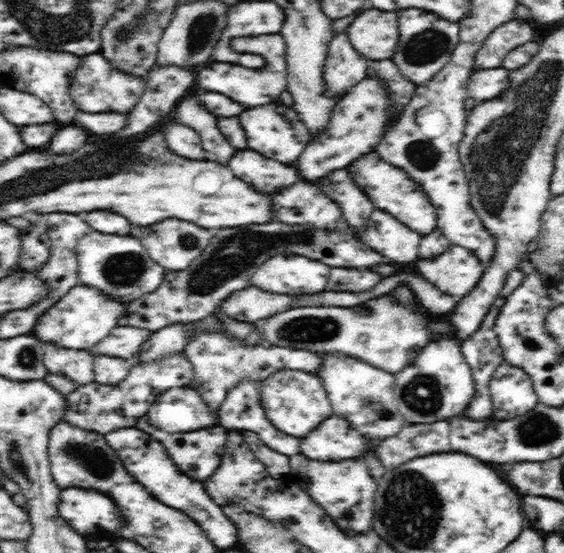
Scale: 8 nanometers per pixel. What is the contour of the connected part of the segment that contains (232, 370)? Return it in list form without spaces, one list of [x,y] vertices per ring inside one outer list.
[[[190,329],[188,343],[184,347],[187,360],[192,364],[194,389],[202,396],[204,403],[213,411],[220,409],[225,393],[242,378],[265,380],[280,369],[298,369],[316,375],[319,366],[319,354],[304,349],[292,349],[280,346],[252,346],[234,338],[225,337],[213,331],[195,331]]]

